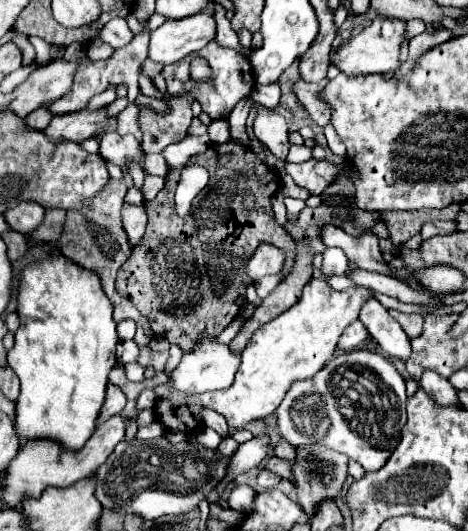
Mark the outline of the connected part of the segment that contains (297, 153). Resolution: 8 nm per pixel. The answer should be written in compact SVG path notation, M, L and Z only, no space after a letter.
M291 145L287 161L301 163L301 161L307 161L307 159L311 159L311 149L309 147L305 147L305 145Z

